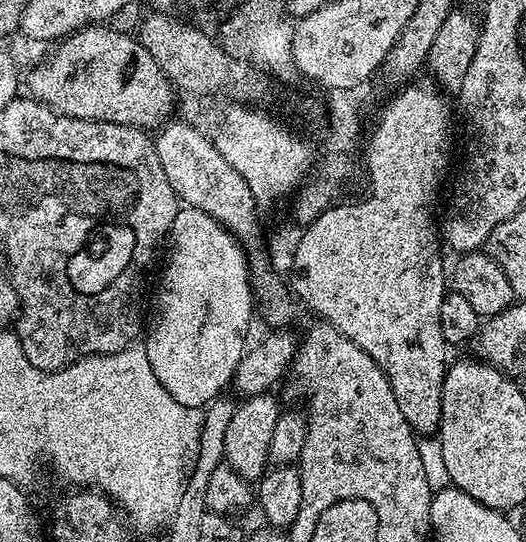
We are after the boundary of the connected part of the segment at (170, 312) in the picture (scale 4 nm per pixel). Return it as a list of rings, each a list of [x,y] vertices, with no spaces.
[[[183,206],[178,210],[174,218],[174,224],[170,227],[168,247],[169,243],[170,256],[166,259],[166,268],[162,271],[162,280],[158,283],[158,292],[154,295],[154,316],[151,319],[149,316],[148,326],[144,331],[144,346],[148,353],[148,361],[152,364],[152,373],[156,373],[156,381],[160,381],[160,385],[164,385],[164,389],[168,389],[168,393],[172,393],[172,397],[176,397],[176,401],[180,401],[180,405],[205,408],[221,396],[218,394],[225,387],[229,388],[231,386],[236,373],[236,365],[240,365],[243,355],[248,350],[246,334],[250,331],[250,314],[256,311],[256,300],[250,286],[248,256],[243,251],[242,244],[222,224],[217,223],[212,217],[208,217],[208,213],[204,213],[195,207]]]

